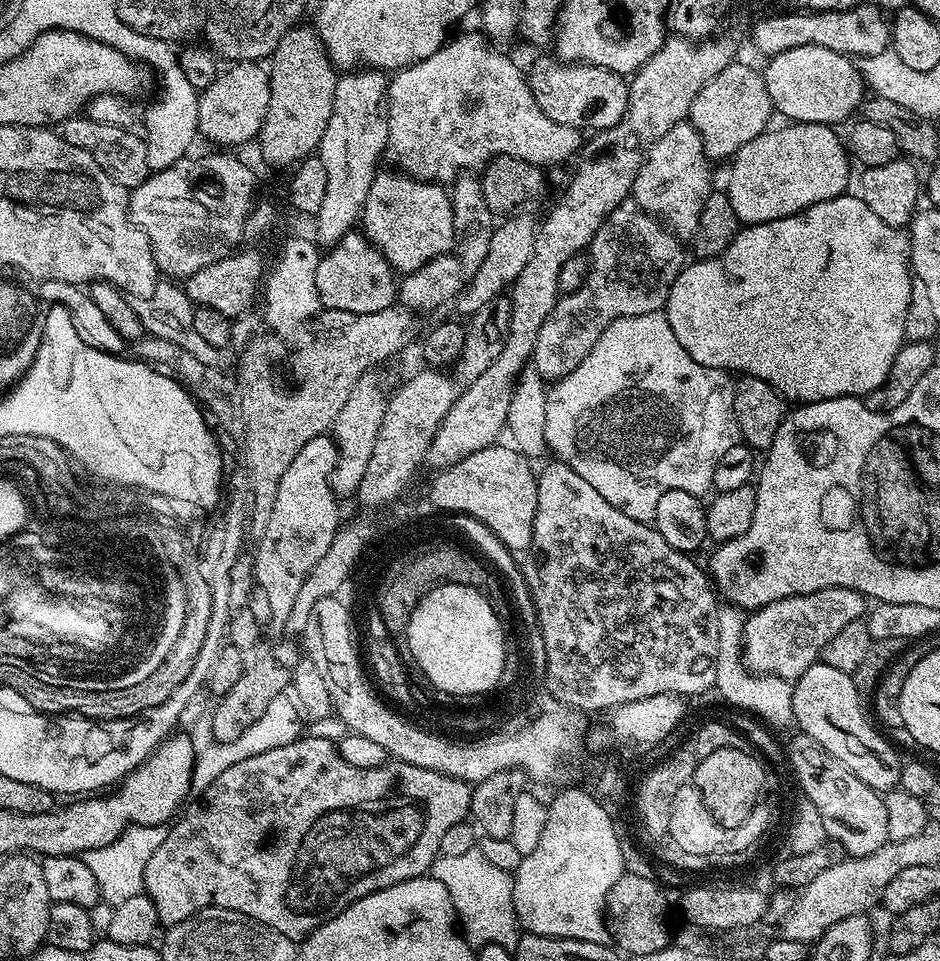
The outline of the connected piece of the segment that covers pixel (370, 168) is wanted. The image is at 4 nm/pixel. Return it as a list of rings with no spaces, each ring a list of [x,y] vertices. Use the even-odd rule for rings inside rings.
[[[352,70],[338,79],[333,115],[318,149],[322,166],[326,166],[326,198],[314,217],[315,239],[321,245],[335,246],[361,219],[366,194],[378,171],[380,151],[383,153],[388,143],[388,121],[382,111],[388,82],[389,77],[380,70]]]

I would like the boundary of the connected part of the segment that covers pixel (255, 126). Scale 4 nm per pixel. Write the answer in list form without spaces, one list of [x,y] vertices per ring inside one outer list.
[[[236,62],[229,72],[221,71],[216,79],[199,93],[198,126],[201,137],[213,140],[216,144],[244,144],[247,140],[255,141],[266,118],[267,106],[270,103],[269,69],[260,62]]]

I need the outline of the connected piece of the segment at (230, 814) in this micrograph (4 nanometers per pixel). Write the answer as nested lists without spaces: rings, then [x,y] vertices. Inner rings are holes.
[[[304,734],[286,746],[266,750],[266,754],[254,754],[254,758],[246,758],[230,766],[230,770],[222,770],[222,774],[214,778],[211,786],[197,800],[200,801],[188,813],[185,811],[167,829],[164,841],[160,843],[158,850],[154,850],[154,854],[150,854],[150,862],[146,862],[144,892],[154,902],[161,925],[177,924],[188,920],[204,908],[215,906],[240,912],[243,916],[257,920],[267,928],[273,928],[287,936],[303,938],[326,921],[342,914],[342,910],[346,910],[354,902],[366,898],[371,892],[389,888],[404,880],[423,877],[431,869],[436,857],[441,855],[440,843],[446,830],[469,815],[472,788],[462,780],[455,780],[453,776],[446,776],[443,772],[435,772],[429,768],[420,768],[413,763],[388,762],[378,768],[354,768],[350,762],[346,762],[335,743],[331,744],[324,736]]]

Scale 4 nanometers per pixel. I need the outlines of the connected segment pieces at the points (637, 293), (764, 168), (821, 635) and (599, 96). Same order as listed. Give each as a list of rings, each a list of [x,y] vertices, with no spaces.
[[[629,198],[621,202],[618,207],[614,208],[611,214],[609,214],[606,220],[602,223],[595,236],[593,236],[593,240],[588,247],[588,255],[590,254],[592,270],[589,272],[584,284],[572,294],[566,295],[567,293],[565,293],[559,297],[559,300],[555,304],[551,314],[546,318],[546,320],[544,320],[544,324],[542,324],[538,332],[537,340],[535,340],[532,366],[539,376],[546,382],[555,382],[569,376],[570,373],[573,373],[574,370],[578,368],[582,360],[586,358],[586,355],[590,354],[590,350],[592,350],[597,344],[598,338],[602,336],[605,332],[606,326],[610,323],[619,320],[622,317],[641,316],[642,314],[650,314],[651,312],[660,312],[668,303],[668,295],[674,286],[674,282],[678,278],[678,274],[686,266],[686,259],[684,260],[684,248],[680,244],[683,244],[681,237],[675,236],[674,233],[668,231],[668,229],[665,228],[655,216],[648,215],[648,212],[642,210],[642,206],[638,206],[635,200]]]
[[[792,122],[782,126],[784,127],[776,130],[774,128],[765,130],[758,138],[746,142],[731,159],[732,166],[726,191],[731,206],[734,207],[734,214],[738,215],[741,225],[761,224],[792,216],[818,202],[845,195],[849,189],[852,180],[852,177],[850,178],[852,162],[841,135],[839,138],[831,125]]]
[[[823,588],[808,595],[792,595],[790,598],[772,600],[745,619],[742,653],[745,667],[756,674],[778,676],[789,682],[795,681],[810,665],[817,663],[821,650],[839,631],[850,622],[865,617],[869,606],[868,598],[855,588]]]
[[[549,56],[534,61],[532,69],[529,67],[526,72],[532,96],[546,118],[584,130],[610,128],[623,118],[628,110],[629,81],[621,73],[593,64],[561,62]]]

